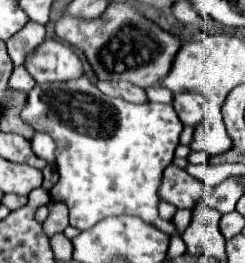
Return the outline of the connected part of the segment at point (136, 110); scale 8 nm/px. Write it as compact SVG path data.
M87 76L79 82L63 82L51 86L35 86L25 106L21 108L23 122L27 122L35 132L49 134L57 144L57 170L59 180L51 188L51 199L65 202L69 208L69 223L79 230L91 228L107 216L133 214L165 233L179 234L175 224L159 216L159 186L163 180L163 170L173 162L173 152L179 146L179 136L183 124L179 122L171 104L131 104L121 98L109 98L101 94Z

